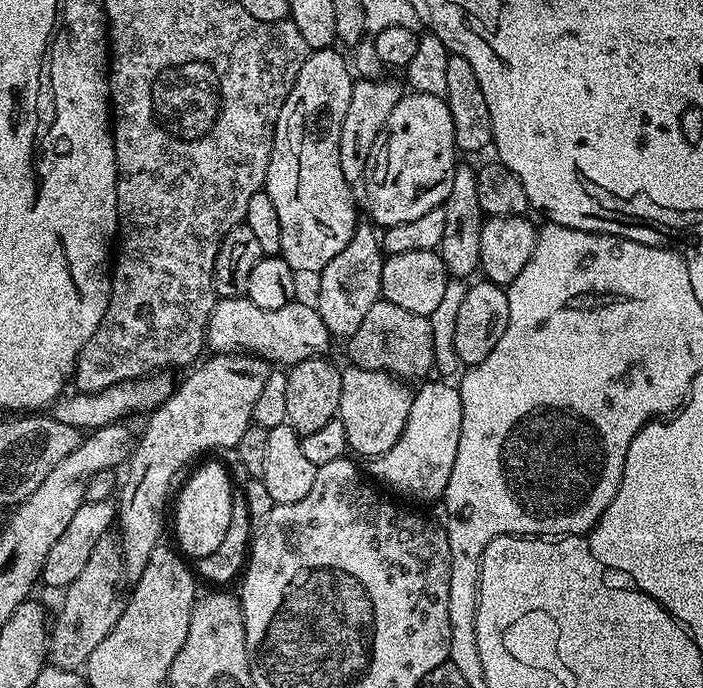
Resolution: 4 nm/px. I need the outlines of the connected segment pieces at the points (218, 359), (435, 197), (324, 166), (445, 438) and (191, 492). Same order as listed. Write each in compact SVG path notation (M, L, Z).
M221 352L209 357L209 360L201 359L189 371L193 372L175 385L172 396L166 398L164 404L147 417L148 425L141 436L139 433L131 457L127 461L128 477L123 477L122 487L118 492L118 543L120 553L124 555L124 574L129 581L135 582L142 570L146 570L146 562L154 546L161 543L163 536L160 535L164 532L164 507L167 504L169 507L170 504L168 491L172 488L172 479L183 470L184 464L190 463L195 456L200 456L211 448L235 449L242 434L254 424L254 402L258 402L258 394L261 393L262 386L266 386L266 378L270 371L269 361L250 352Z
M409 91L394 106L382 134L374 142L368 159L368 172L364 175L362 189L368 195L368 212L371 223L381 229L398 226L402 222L414 222L422 214L441 207L454 186L454 174L458 167L458 149L454 138L454 118L450 118L450 106L443 96Z
M335 47L317 48L309 51L306 62L282 106L282 114L276 123L276 133L272 139L272 153L268 163L266 191L274 210L278 210L278 223L282 226L282 246L280 255L292 267L293 272L318 274L354 238L358 217L356 200L352 197L353 185L342 176L342 166L338 166L338 138L340 123L346 118L350 106L350 94L354 83L349 61Z
M440 378L434 380L433 384L421 383L421 388L415 389L402 438L398 438L386 454L367 461L366 472L373 481L389 484L394 491L412 500L439 501L446 490L446 482L450 482L454 458L458 458L458 438L462 430L460 390L455 383Z
M204 464L184 485L180 488L180 497L175 497L174 508L176 504L176 540L175 543L178 545L179 551L183 553L185 557L191 558L193 561L198 561L203 558L206 554L214 554L214 550L218 550L218 546L222 546L222 538L226 538L226 529L230 527L228 525L228 483L233 480L230 472L227 472L220 464Z

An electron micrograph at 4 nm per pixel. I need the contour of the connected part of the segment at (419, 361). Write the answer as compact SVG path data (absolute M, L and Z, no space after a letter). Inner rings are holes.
M383 298L378 299L374 302L374 306L370 306L370 310L366 314L366 318L362 318L361 324L358 326L358 330L354 330L354 334L347 337L346 344L348 344L348 356L353 365L357 368L365 368L366 370L374 370L375 372L389 372L390 375L395 376L405 382L413 382L412 380L419 381L421 378L419 376L424 376L427 372L431 373L433 371L433 364L435 362L434 358L434 339L431 333L431 322L429 317L419 316L418 314L410 314L410 310L402 310L402 306L394 306L394 302L385 300Z

